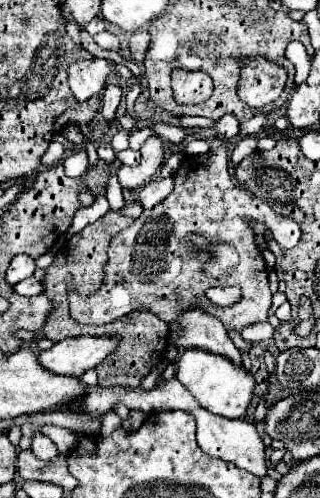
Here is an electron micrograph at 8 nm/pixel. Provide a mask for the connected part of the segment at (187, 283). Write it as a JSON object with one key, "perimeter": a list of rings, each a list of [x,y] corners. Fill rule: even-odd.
{"perimeter":[[[213,147],[203,155],[185,155],[173,173],[173,179],[173,191],[159,205],[151,211],[143,211],[131,227],[119,231],[119,235],[111,239],[103,287],[89,297],[69,291],[69,309],[75,321],[85,325],[105,325],[135,309],[149,309],[165,323],[171,323],[181,311],[193,307],[223,319],[227,331],[243,331],[247,325],[267,321],[271,309],[269,279],[263,255],[255,247],[249,221],[267,223],[273,231],[273,239],[286,249],[299,243],[299,224],[289,217],[277,215],[265,201],[233,183],[229,175],[227,147]],[[221,243],[231,245],[239,255],[239,263],[233,269],[227,267],[225,259],[203,259],[203,251],[213,255],[219,251],[217,247]],[[229,285],[239,285],[243,289],[243,299],[239,303],[217,307],[207,299],[205,291],[209,287]]]}

